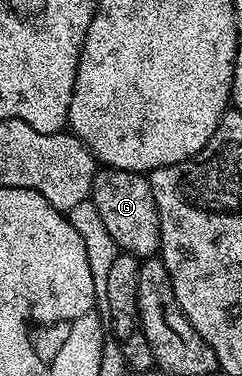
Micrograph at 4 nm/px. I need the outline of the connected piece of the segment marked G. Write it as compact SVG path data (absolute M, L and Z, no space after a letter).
M98 169L93 175L91 201L99 208L99 216L111 232L118 251L134 254L136 258L154 257L161 248L161 221L148 177L135 170Z

